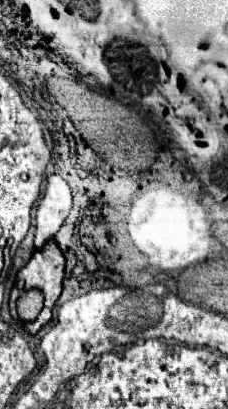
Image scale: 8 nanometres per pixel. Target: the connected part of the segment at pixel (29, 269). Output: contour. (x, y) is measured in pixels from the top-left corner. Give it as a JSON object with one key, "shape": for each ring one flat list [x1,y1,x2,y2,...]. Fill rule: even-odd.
{"shape":[[54,239,44,243,42,249,36,249,30,261,20,269,20,277,24,279,24,289,40,289,44,293,44,309,40,315,26,325,28,333,36,335,52,317,52,307,62,293,64,279,64,255]]}

